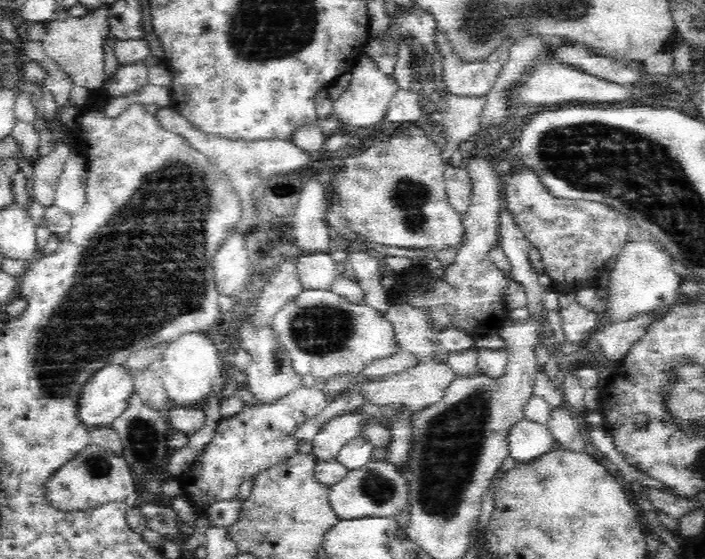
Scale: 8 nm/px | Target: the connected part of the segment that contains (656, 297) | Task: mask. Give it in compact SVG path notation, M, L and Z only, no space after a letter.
M638 239L636 242L627 241L619 252L614 270L609 273L608 296L601 302L607 307L603 315L607 316L610 323L626 322L642 312L650 312L654 308L666 306L677 300L680 275L672 269L672 258L661 248L660 242Z

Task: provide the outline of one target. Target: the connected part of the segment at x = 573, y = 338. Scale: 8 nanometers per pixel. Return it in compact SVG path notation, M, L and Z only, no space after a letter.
M559 293L559 312L562 316L564 338L568 342L585 342L598 328L598 313L577 302L573 294Z

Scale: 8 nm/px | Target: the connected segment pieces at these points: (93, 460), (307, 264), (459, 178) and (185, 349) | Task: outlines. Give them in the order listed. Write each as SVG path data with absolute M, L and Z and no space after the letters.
M90 444L55 472L45 484L45 489L49 492L50 501L58 509L76 510L92 509L108 502L126 501L129 494L137 489L136 484L136 476L123 456L116 456L102 446Z
M329 252L306 255L297 260L298 276L303 288L328 290L341 275Z
M465 165L458 168L448 166L444 186L446 187L448 202L452 208L461 215L464 214L470 206L470 192L472 192L470 175Z
M205 331L184 332L167 344L162 352L164 370L163 386L169 400L178 407L199 406L213 394L212 383L224 372L222 358L218 345L206 336Z

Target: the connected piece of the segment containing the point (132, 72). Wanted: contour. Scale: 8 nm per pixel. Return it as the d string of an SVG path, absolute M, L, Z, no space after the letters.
M144 62L121 66L117 76L111 76L103 88L107 98L134 94L148 84L148 66Z

